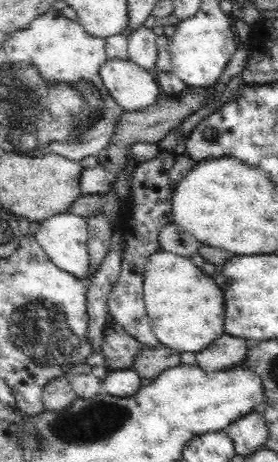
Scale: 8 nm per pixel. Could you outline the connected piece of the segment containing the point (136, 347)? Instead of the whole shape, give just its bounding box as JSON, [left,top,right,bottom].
[101,322,142,372]

